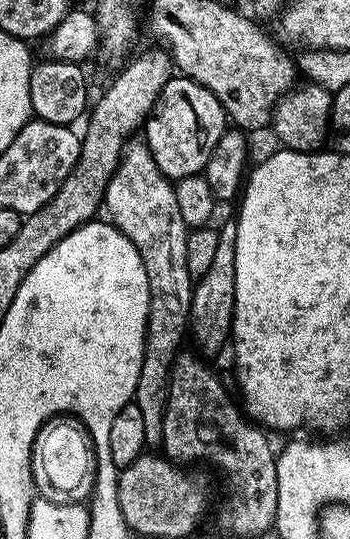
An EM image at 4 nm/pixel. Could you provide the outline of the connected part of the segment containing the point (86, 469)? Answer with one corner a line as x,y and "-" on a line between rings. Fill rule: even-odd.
67,408
65,412
51,412
48,422
39,424
35,432
37,439
33,441
31,452
34,491
52,504
88,503
101,478
100,453
94,430
85,426
85,420
75,426
75,412

